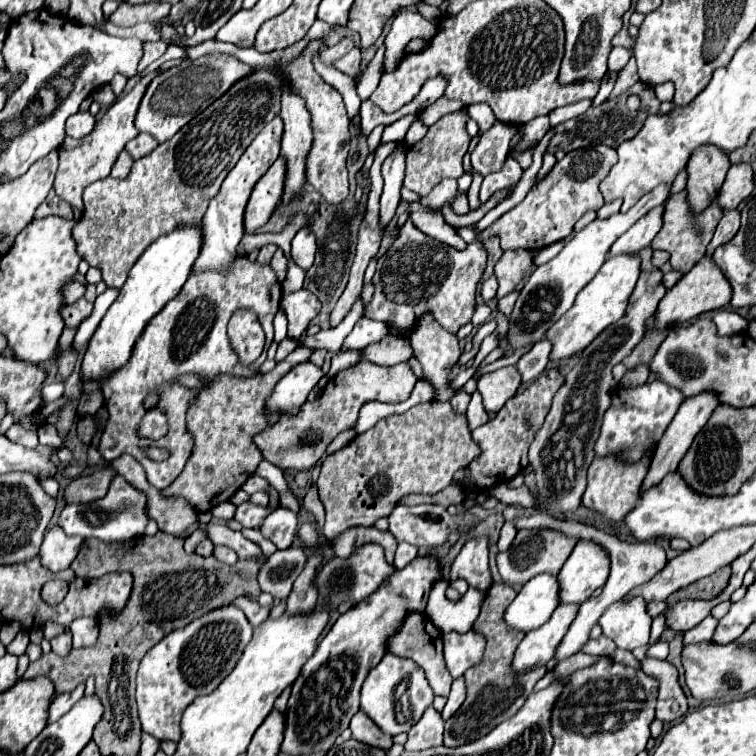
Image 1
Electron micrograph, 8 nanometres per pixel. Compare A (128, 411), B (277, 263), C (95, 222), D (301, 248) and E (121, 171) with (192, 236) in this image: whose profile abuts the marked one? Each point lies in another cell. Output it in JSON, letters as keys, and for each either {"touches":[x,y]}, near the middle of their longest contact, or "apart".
{"A":{"touches":[146,326]},"B":"apart","C":{"touches":[151,243]},"D":"apart","E":"apart"}

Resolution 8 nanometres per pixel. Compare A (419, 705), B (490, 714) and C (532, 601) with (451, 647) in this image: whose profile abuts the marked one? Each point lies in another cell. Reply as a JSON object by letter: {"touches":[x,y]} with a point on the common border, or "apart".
{"A":"apart","B":{"touches":[483,650]},"C":"apart"}

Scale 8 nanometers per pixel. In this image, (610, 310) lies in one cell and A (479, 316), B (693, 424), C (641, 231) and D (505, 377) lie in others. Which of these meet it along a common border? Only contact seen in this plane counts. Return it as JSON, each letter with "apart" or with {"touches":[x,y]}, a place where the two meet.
{"A":"apart","B":"apart","C":{"touches":[624,253]},"D":"apart"}

